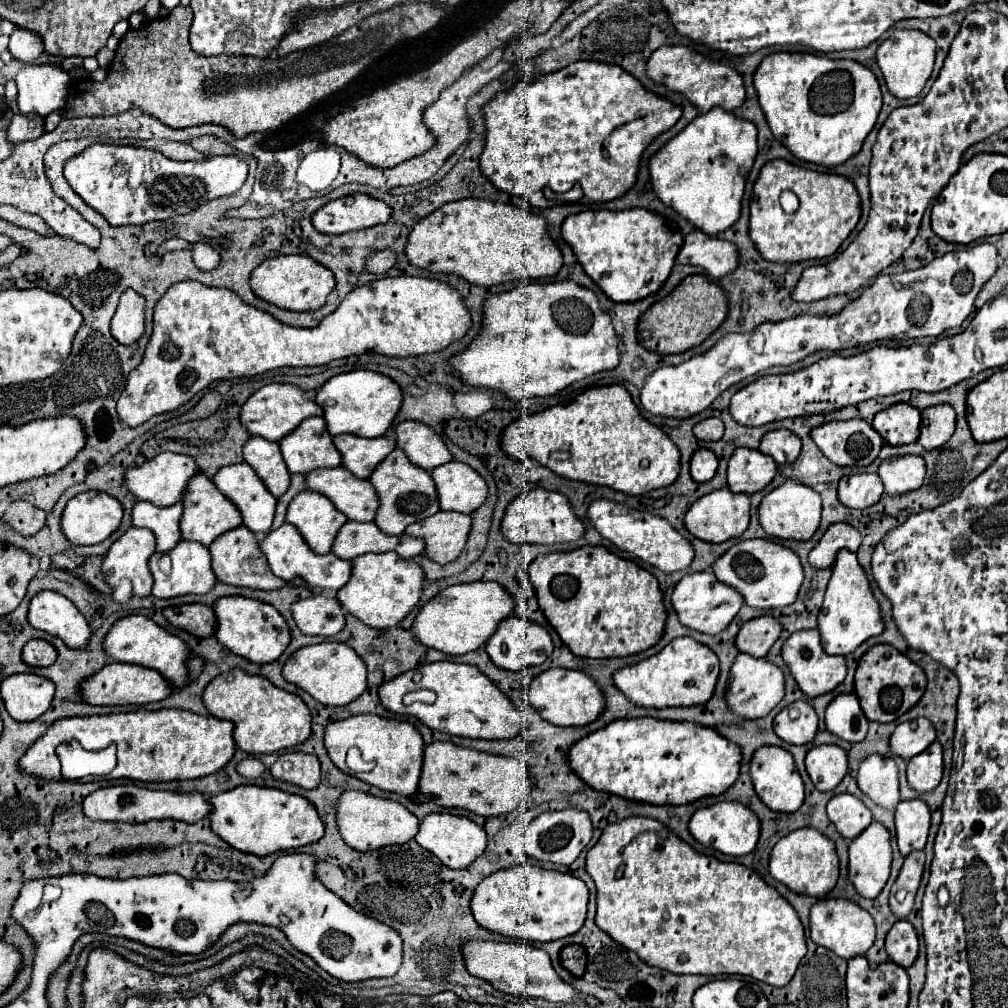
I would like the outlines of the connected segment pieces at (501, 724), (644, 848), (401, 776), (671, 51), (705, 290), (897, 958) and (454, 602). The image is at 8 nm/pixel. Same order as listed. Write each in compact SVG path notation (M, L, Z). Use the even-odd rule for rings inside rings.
M438 661L406 671L404 675L398 675L382 683L378 687L378 697L386 711L416 717L428 729L448 735L460 735L470 739L508 739L518 735L518 731L526 727L526 719L522 717L522 713L500 693L500 689L488 677L480 675L476 667L468 667L462 663ZM418 689L434 691L436 693L434 703L415 702L409 706L404 705L402 697Z
M630 817L630 819L624 819L620 823L608 825L602 831L598 843L586 855L586 871L594 879L596 889L598 889L596 925L604 933L608 933L614 941L618 941L620 945L632 949L642 961L646 961L652 967L658 967L658 969L664 969L664 971L670 971L670 973L692 973L692 975L728 975L728 973L738 973L738 975L754 977L754 979L764 981L764 983L774 985L774 987L784 987L792 979L800 959L806 955L806 939L804 939L802 923L800 923L796 911L792 909L792 905L774 887L766 885L754 871L746 869L740 863L726 863L726 861L718 861L714 857L698 855L690 845L680 841L672 831L668 831L664 825L656 823L654 819Z
M354 715L342 721L334 721L324 729L324 747L330 761L344 773L354 775L360 781L366 781L382 791L392 791L400 795L412 795L418 789L418 777L422 769L424 743L420 733L406 721L382 719L378 715ZM350 747L360 749L364 761L374 761L376 767L368 773L354 773L346 765L346 751Z
M670 45L670 47L656 49L646 63L646 75L654 83L664 85L666 89L670 89L674 93L680 93L700 113L706 113L712 107L722 107L724 111L732 111L732 109L740 107L740 103L744 101L744 95L746 95L742 77L734 69L730 69L726 65L716 65L684 45Z
M702 275L686 277L670 295L656 301L638 321L638 343L644 345L652 353L670 355L684 353L690 347L700 345L722 321L728 313L724 291L716 287L716 283L706 281Z
M896 921L886 935L886 953L888 957L908 969L918 957L918 935L908 921Z
M476 581L464 585L450 585L430 599L412 623L412 637L424 647L436 649L446 655L464 655L488 641L496 625L506 619L516 601L494 581Z

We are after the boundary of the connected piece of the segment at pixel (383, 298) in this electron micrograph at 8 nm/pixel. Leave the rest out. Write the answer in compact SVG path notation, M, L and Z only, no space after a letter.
M386 277L350 291L340 307L322 319L314 329L290 327L274 319L272 315L246 305L230 289L214 289L196 281L182 281L172 285L166 295L154 307L154 329L146 345L142 363L128 375L126 389L118 399L118 415L130 427L142 425L154 415L174 411L182 403L190 401L198 391L206 389L218 379L254 377L270 369L280 367L312 367L328 365L334 359L362 355L366 351L388 357L410 357L434 353L460 339L470 327L468 309L456 289L446 283L424 277Z

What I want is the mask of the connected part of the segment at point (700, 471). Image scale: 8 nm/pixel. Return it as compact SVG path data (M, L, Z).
M698 449L690 459L690 475L698 483L706 483L714 477L718 459L710 449Z

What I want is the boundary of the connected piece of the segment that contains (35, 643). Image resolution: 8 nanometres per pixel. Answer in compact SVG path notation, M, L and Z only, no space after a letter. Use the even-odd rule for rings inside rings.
M44 639L28 641L24 651L22 651L22 659L30 667L48 667L56 661L56 657L58 657L58 651Z

